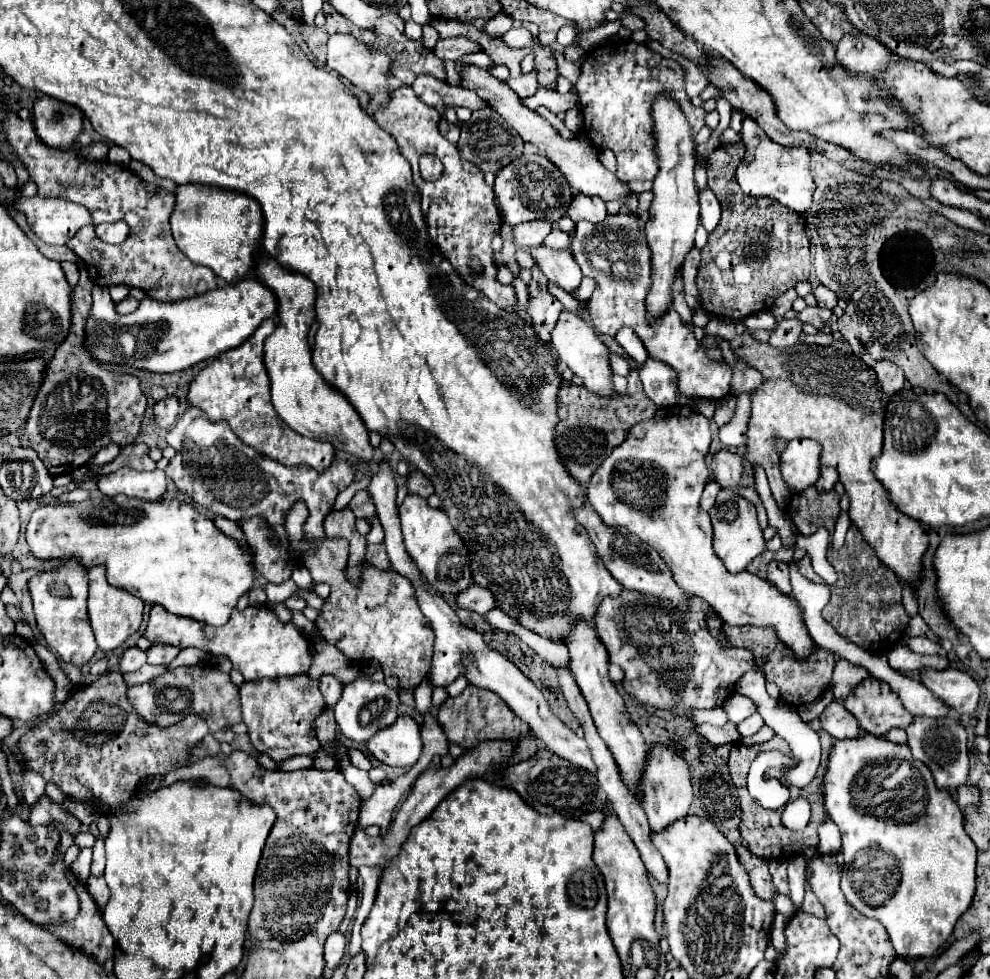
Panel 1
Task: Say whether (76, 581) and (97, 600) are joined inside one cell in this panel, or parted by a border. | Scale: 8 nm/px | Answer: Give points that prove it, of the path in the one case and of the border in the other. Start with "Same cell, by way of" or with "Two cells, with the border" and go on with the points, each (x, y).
Two cells, with the border (87, 570), (89, 579), (87, 612), (89, 615), (91, 628), (97, 646), (99, 647), (98, 653)

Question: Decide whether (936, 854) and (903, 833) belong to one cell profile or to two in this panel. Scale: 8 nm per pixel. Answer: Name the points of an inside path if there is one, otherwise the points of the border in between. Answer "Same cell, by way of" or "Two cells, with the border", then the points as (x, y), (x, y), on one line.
Same cell, by way of (923, 840)

